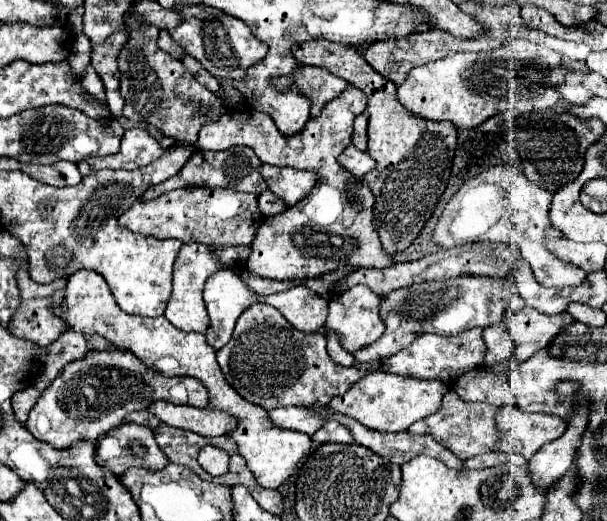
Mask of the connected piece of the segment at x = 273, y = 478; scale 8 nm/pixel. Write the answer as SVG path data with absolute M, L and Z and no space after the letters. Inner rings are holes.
M78 270L66 282L68 284L64 292L64 302L54 308L54 314L60 316L70 330L104 336L110 344L116 344L118 348L132 352L148 368L158 370L162 376L192 376L198 382L202 382L210 396L206 408L222 410L238 422L228 436L236 442L240 456L246 460L250 472L254 474L262 488L276 490L294 472L296 464L310 452L310 438L306 434L276 428L272 420L268 420L268 414L262 406L256 406L244 400L240 394L236 394L236 390L226 382L216 362L216 350L206 342L202 334L182 332L174 328L164 316L146 318L122 312L106 280L94 270Z

